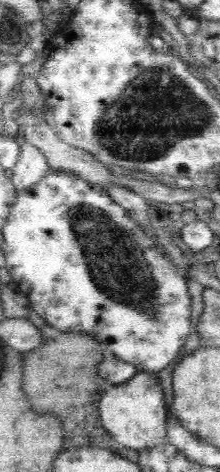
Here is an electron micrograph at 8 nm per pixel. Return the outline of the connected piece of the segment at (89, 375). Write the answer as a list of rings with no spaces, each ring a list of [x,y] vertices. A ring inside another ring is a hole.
[[[45,323],[39,329],[43,342],[31,352],[23,352],[27,362],[23,370],[23,387],[31,409],[36,413],[51,413],[61,420],[63,427],[63,450],[77,447],[97,447],[109,450],[123,448],[100,422],[98,404],[107,386],[98,375],[99,363],[107,352],[93,335],[83,332],[63,332]],[[91,416],[91,424],[89,424]]]

